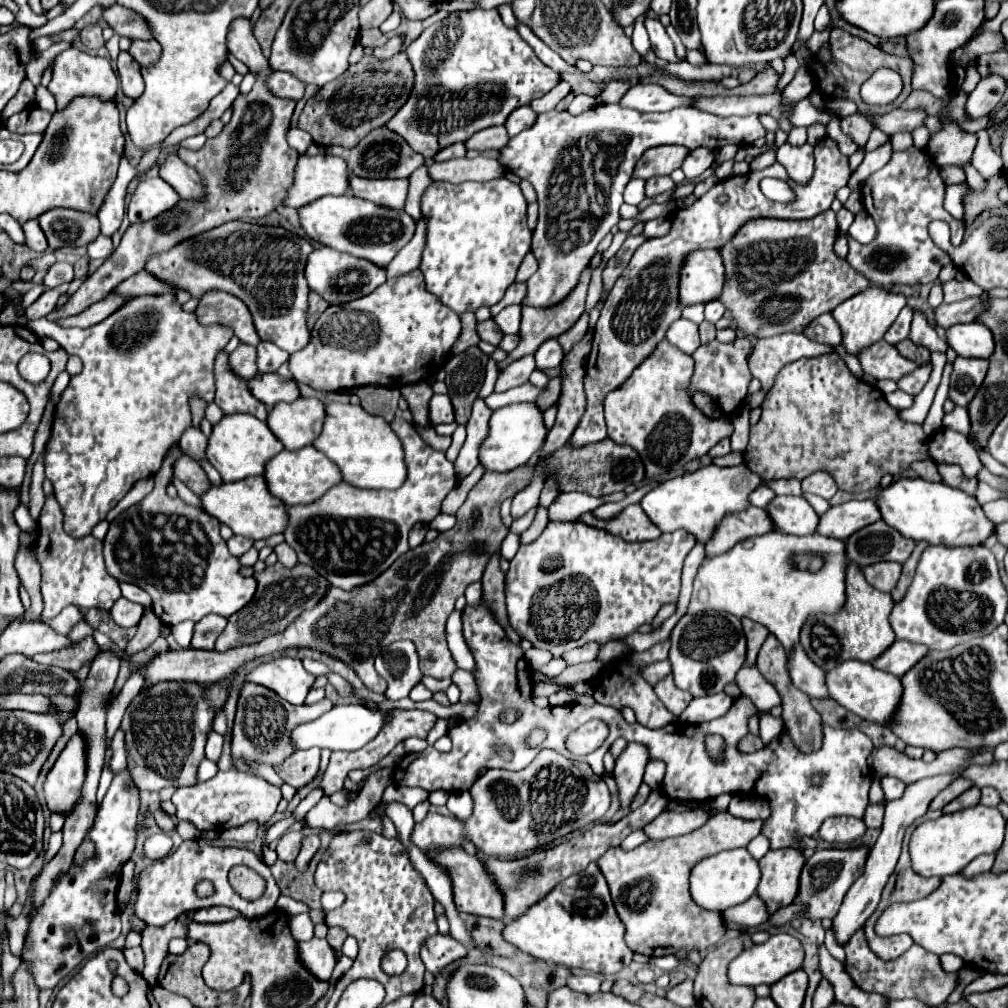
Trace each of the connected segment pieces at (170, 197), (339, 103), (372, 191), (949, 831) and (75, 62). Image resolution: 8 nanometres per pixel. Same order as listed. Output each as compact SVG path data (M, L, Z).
M162 177L144 179L132 193L128 205L128 219L130 223L150 221L156 219L160 213L174 209L178 203L180 203L178 193L172 189L172 185L164 183Z
M400 51L392 59L376 59L370 53L356 65L350 65L344 75L324 85L304 107L298 127L312 135L322 147L342 145L354 147L370 129L386 125L398 109L408 101L414 85L414 69L406 53Z
M350 175L350 191L360 199L390 209L404 209L408 197L408 179L362 179Z
M974 805L940 819L918 825L910 837L910 857L916 873L924 877L946 877L960 873L974 857L996 853L1002 847L1006 833L1006 819L994 807Z
M66 49L54 59L52 67L52 81L48 85L48 91L56 97L58 109L64 109L68 103L72 103L74 97L98 97L100 101L114 101L118 89L118 77L110 65L108 59L86 55L80 49Z

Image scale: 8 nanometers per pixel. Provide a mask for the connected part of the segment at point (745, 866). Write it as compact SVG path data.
M740 847L740 849L722 851L718 855L712 855L712 857L700 861L692 869L692 875L690 875L690 893L692 893L692 899L700 907L722 913L728 907L740 905L740 903L748 901L752 895L756 895L758 881L760 881L758 861L748 853L748 849Z

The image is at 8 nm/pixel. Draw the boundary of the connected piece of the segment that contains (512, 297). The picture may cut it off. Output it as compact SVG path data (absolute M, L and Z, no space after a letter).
M512 283L512 285L508 287L508 291L506 291L504 299L502 299L500 303L496 303L496 307L492 307L492 309L490 309L490 311L492 311L492 315L500 313L504 307L508 307L508 305L512 305L512 303L522 303L524 295L526 295L526 285L524 285L524 283Z

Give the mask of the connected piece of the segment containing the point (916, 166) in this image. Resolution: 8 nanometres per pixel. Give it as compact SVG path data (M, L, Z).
M920 149L894 151L892 159L872 173L862 185L862 199L866 211L876 221L876 239L868 245L860 245L850 239L850 251L846 261L860 275L868 277L872 285L892 287L892 285L924 285L938 279L940 269L950 261L948 253L942 251L928 235L928 225L934 219L942 219L954 231L966 229L964 221L952 219L944 209L946 183L940 177L940 169L934 159Z

